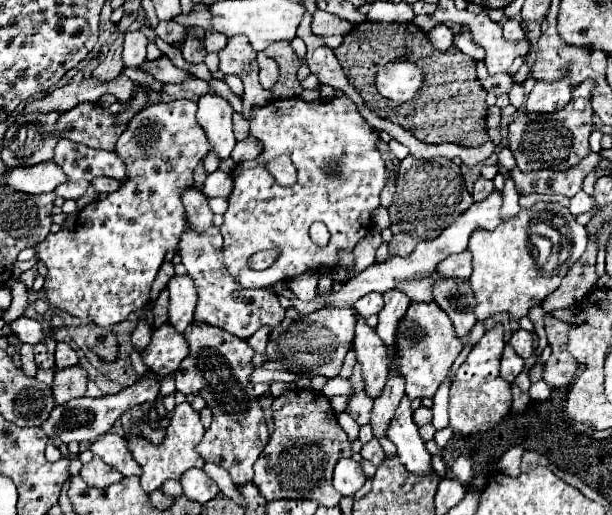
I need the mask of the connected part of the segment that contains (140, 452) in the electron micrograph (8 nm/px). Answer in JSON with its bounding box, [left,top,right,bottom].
[125,402,205,494]

